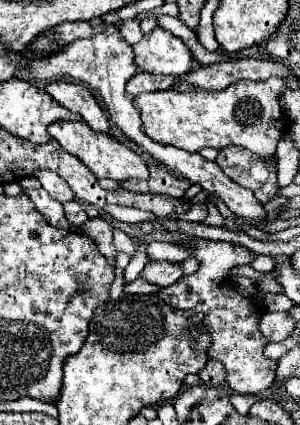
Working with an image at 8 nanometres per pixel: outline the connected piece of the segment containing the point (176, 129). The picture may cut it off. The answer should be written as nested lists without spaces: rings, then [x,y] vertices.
[[[268,79],[268,81],[240,81],[234,83],[222,91],[154,91],[154,93],[142,93],[134,99],[136,109],[142,115],[142,129],[144,133],[162,143],[162,145],[172,145],[180,147],[184,151],[196,153],[202,147],[212,147],[212,149],[224,149],[228,145],[240,145],[244,149],[254,151],[260,157],[270,157],[276,151],[276,145],[282,137],[282,107],[278,103],[278,95],[284,89],[282,79]]]

